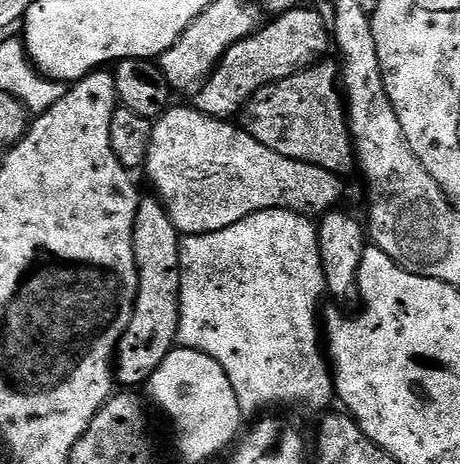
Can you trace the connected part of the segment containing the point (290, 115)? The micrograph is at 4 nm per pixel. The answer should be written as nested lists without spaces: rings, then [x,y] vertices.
[[[320,61],[256,91],[241,111],[241,126],[261,144],[273,148],[273,152],[289,156],[289,160],[317,164],[317,168],[347,176],[357,166],[355,144],[347,124],[340,67],[327,61]]]

